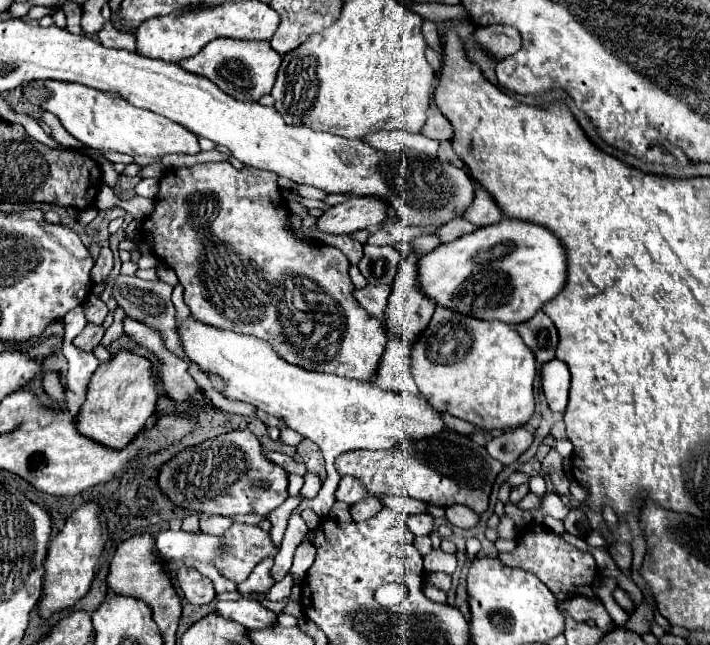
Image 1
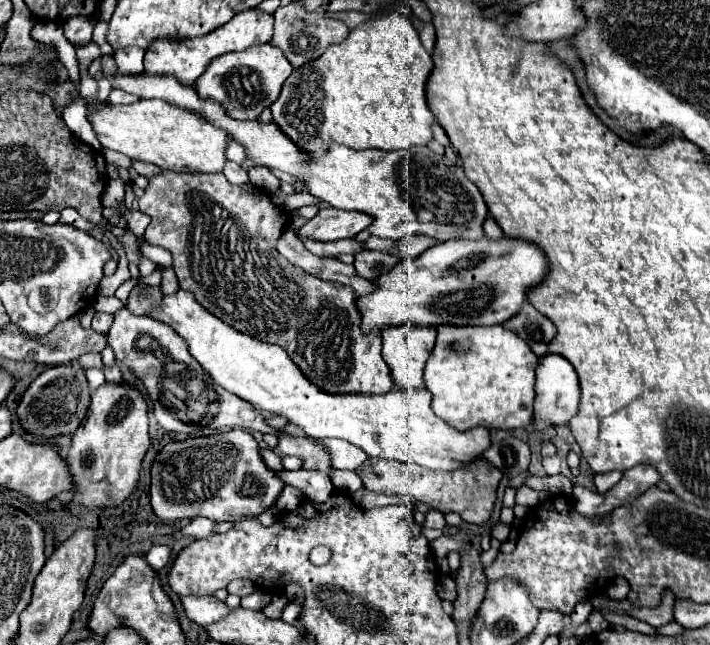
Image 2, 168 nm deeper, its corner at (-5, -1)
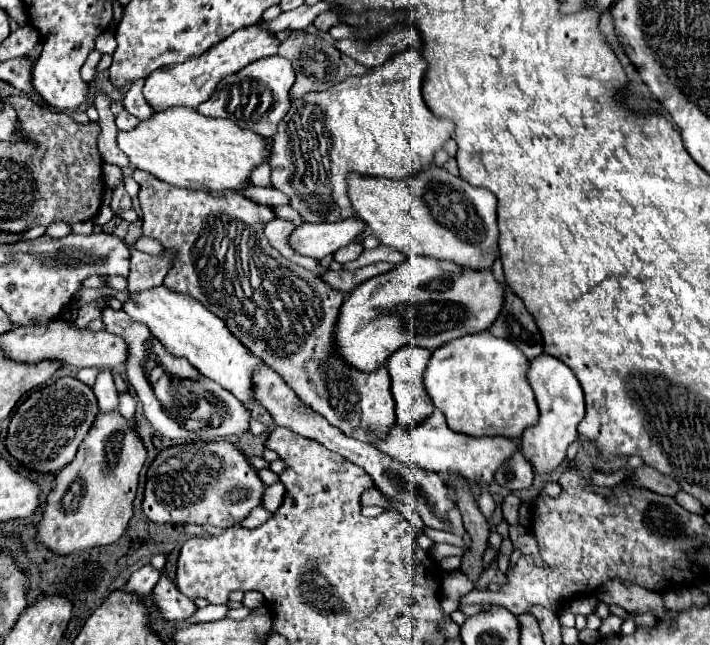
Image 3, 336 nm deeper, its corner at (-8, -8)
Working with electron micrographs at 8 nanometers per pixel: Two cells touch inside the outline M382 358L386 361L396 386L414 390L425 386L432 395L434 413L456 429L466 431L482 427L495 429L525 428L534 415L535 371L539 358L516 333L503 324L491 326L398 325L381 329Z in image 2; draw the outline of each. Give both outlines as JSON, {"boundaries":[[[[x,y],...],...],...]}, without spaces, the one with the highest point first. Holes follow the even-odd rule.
{"boundaries":[[[[398,325],[381,329],[383,343],[382,358],[386,361],[396,386],[401,389],[414,390],[423,387],[423,370],[434,349],[437,338],[437,328],[432,325]]],[[[503,324],[491,326],[437,325],[437,338],[434,349],[426,360],[423,370],[423,386],[432,395],[431,406],[434,413],[456,429],[466,431],[482,427],[493,432],[495,429],[525,428],[534,415],[535,371],[539,358],[534,355],[516,333]]]]}

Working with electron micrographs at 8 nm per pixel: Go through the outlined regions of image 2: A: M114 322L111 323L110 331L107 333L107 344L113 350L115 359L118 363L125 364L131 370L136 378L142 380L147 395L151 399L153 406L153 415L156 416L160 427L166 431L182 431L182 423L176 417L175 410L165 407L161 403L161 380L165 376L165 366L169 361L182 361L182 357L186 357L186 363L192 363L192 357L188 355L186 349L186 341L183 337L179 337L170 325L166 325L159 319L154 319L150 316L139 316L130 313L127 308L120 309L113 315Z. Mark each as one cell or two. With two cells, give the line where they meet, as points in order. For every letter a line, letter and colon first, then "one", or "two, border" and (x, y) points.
A: one

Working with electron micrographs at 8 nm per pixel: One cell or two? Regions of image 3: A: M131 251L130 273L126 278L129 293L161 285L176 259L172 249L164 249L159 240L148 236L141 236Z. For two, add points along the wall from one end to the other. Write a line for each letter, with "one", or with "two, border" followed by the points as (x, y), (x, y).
A: two, border (133, 248), (152, 255), (160, 255), (163, 248)

